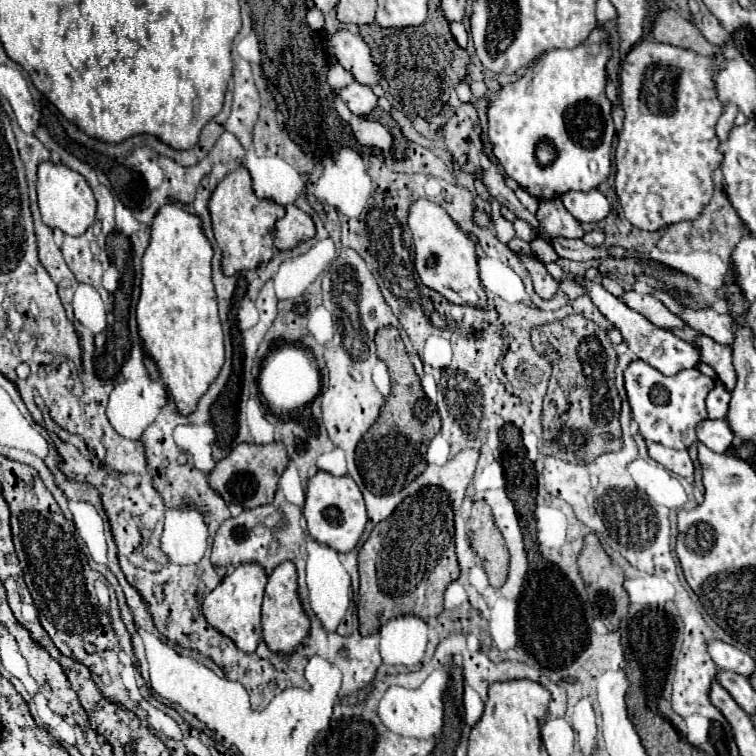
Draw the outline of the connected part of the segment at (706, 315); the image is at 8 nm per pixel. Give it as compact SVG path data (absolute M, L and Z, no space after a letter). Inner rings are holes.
M652 289L652 295L658 297L672 313L676 313L680 319L684 319L692 329L702 331L704 335L712 337L716 343L720 345L728 345L728 341L732 341L732 317L726 315L718 315L712 309L704 309L704 311L690 311L688 307L680 307L670 295Z

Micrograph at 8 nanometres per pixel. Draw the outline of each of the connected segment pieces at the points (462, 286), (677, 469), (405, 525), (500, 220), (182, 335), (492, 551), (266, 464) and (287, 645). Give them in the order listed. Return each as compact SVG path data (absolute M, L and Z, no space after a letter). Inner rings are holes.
M418 199L410 205L408 227L412 229L416 247L416 271L422 283L430 289L442 293L448 301L458 305L486 305L486 293L478 279L476 249L468 235L450 219L450 215L436 203L428 199Z
M648 443L648 453L654 461L658 461L660 465L664 465L666 469L674 471L676 475L680 477L686 477L686 479L692 479L694 477L694 465L692 465L692 459L688 457L688 451L682 449L670 449L670 447L664 447L660 443Z
M426 485L408 499L374 527L360 549L358 619L362 635L376 633L384 621L404 613L416 613L424 621L440 615L444 609L444 591L460 575L454 551L454 517L440 517L440 513L452 515L448 493L436 485ZM446 503L450 503L450 511L438 511Z
M494 199L492 201L492 219L494 219L493 230L497 239L507 244L515 237L515 230L512 223L508 223L502 215L500 215L500 203Z
M168 201L162 205L150 227L150 243L142 257L142 293L136 307L138 329L144 341L146 355L154 357L166 391L182 415L194 411L198 399L208 391L210 383L216 379L224 365L224 343L222 325L218 319L216 291L212 283L212 255L214 249L202 231L202 219L188 211L180 201Z
M485 501L473 503L468 525L472 532L471 546L482 559L482 565L490 577L490 585L500 587L508 575L510 553L500 529L494 523L491 508Z
M278 441L268 443L268 445L240 443L228 453L228 457L216 463L212 473L208 475L208 483L214 491L218 491L224 497L224 501L252 509L252 507L260 507L272 501L278 479L284 473L286 465L288 465L288 453L284 445Z
M292 561L280 563L268 577L264 605L262 605L262 629L264 629L266 645L274 653L284 653L284 655L290 655L302 643L302 639L308 635L310 619L298 597L298 573L296 573L296 565Z

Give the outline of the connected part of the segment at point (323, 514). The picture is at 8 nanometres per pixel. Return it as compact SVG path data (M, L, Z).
M318 471L316 475L312 475L308 481L306 503L304 503L302 511L308 521L308 533L316 541L320 541L324 545L332 545L332 549L336 549L340 553L352 551L366 527L364 497L350 475L334 477L326 471Z

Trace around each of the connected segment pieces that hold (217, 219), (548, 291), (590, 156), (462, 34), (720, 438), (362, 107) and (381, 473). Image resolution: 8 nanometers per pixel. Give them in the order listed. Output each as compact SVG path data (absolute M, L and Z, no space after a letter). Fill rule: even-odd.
M238 165L216 185L208 207L212 215L212 229L216 243L218 247L224 249L224 259L222 259L224 273L234 275L236 271L242 269L256 269L260 263L268 263L272 259L274 253L272 229L274 223L280 217L284 217L284 205L256 197L252 189L252 177L244 165Z
M516 253L516 257L518 257L518 259L522 261L522 265L530 271L530 277L532 277L532 283L534 283L536 293L538 293L540 297L544 297L544 299L554 297L554 293L556 293L556 289L558 289L558 283L556 283L556 279L548 273L546 265L544 265L540 259L536 259L536 257L520 255L520 253Z
M596 25L584 43L580 43L574 49L550 49L548 53L538 57L534 65L528 67L524 77L520 77L514 83L508 83L506 87L502 87L500 91L496 91L492 95L490 109L488 109L488 137L494 145L494 155L496 155L498 163L504 167L504 171L508 173L508 177L518 181L518 185L522 189L526 189L528 193L532 193L536 199L552 199L552 197L562 195L566 191L584 191L586 193L586 191L598 187L610 175L610 149L612 149L612 137L614 137L614 123L612 123L612 105L608 105L608 97L604 93L604 89L606 89L606 65L612 57L612 49L608 45L608 39L610 39L608 31L602 25Z
M448 21L448 25L450 25L450 33L454 35L456 43L458 43L462 49L466 49L466 43L468 43L468 31L466 31L464 23L460 23L460 21Z
M704 419L696 427L696 433L698 433L698 441L708 445L708 449L716 453L724 453L734 439L734 433L726 419Z
M358 81L346 85L340 91L340 97L354 115L368 115L376 107L376 101L378 101L378 97L372 93L372 89Z
M392 325L380 327L376 333L376 347L378 357L384 359L390 369L392 389L376 423L364 433L360 445L356 447L356 465L364 485L374 495L388 495L400 491L426 469L426 449L432 437L440 431L440 417L420 387L420 379L414 373L412 361L404 349L400 331Z

